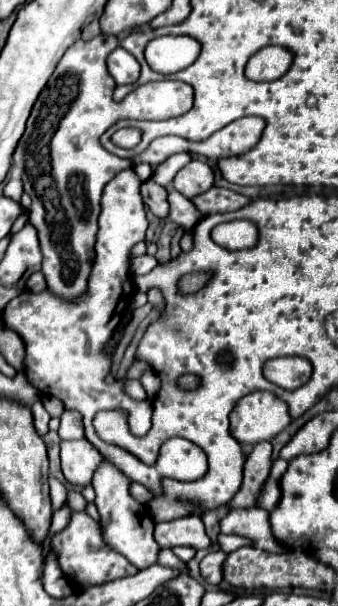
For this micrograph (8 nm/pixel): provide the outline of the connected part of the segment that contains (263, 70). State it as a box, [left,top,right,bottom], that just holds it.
[246,46,292,82]

